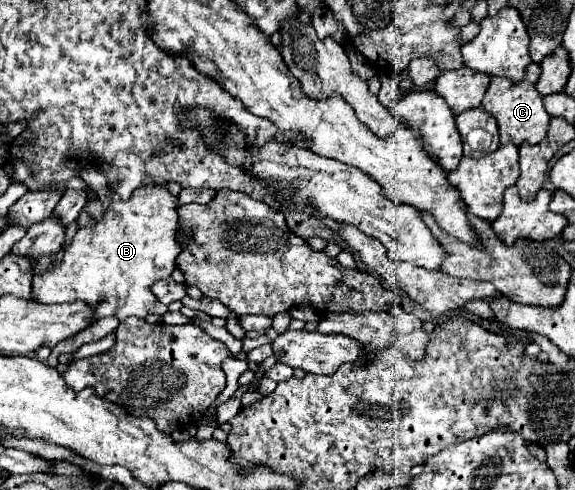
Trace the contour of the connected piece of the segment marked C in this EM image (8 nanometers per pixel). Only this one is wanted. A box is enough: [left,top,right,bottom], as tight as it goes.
[483,77,551,145]

